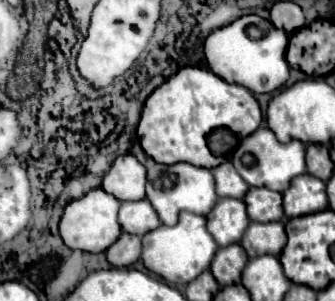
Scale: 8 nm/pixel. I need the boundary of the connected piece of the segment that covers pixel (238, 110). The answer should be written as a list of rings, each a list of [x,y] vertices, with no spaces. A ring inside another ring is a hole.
[[[184,67],[150,93],[144,103],[142,119],[136,133],[146,155],[150,155],[158,163],[174,165],[178,161],[186,161],[198,167],[214,169],[226,162],[228,157],[218,157],[210,153],[206,145],[206,135],[216,127],[226,127],[246,137],[260,127],[260,121],[260,105],[254,95],[246,91],[246,87],[226,83],[210,69]]]

